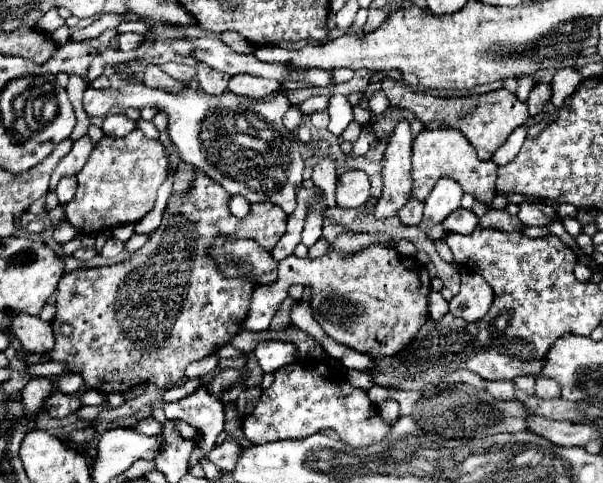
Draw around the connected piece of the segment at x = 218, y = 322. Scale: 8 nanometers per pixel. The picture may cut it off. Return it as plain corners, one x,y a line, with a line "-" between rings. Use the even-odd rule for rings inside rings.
197,173
193,191
187,197
171,195
163,213
161,227
151,233
151,239
127,261
111,267
75,269
63,275
57,287
57,313
53,319
55,347
47,351
47,357
51,361
63,363
69,373
79,373
85,381
85,387
73,395
53,391
43,401
43,409
51,417
63,419
69,413
77,411
81,407
81,395
89,389
103,395
125,393
141,383
151,383
157,389
167,389
183,379
185,367
189,363
199,361
215,353
219,347
227,345
231,337
243,327
255,285
245,279
223,279
217,265
207,257
205,251
217,235
223,235
223,231
225,235
259,241
271,251
285,233
287,215
273,203
253,203
251,213
245,219
237,219
229,213
227,201
229,193
219,187
219,183
203,173
-
63,323
73,327
71,335
61,335
59,329

